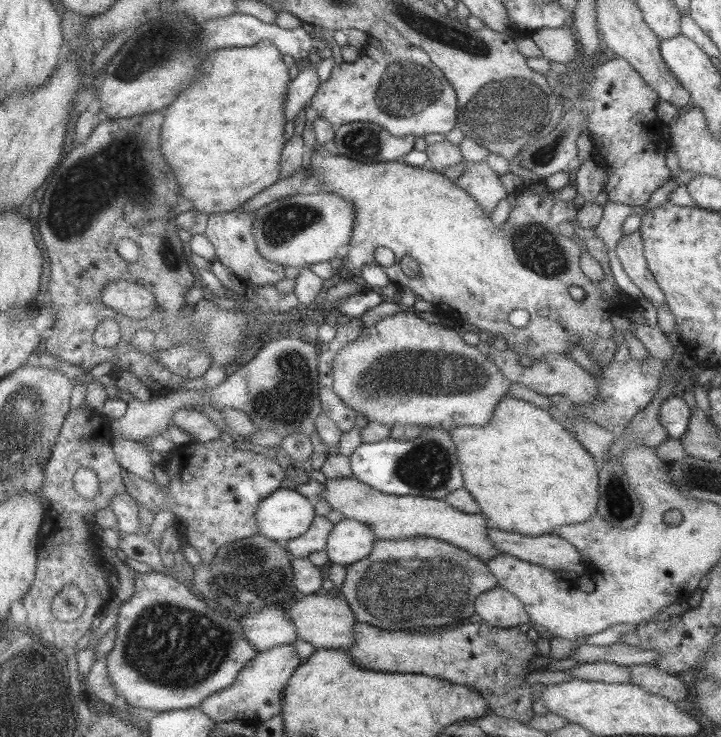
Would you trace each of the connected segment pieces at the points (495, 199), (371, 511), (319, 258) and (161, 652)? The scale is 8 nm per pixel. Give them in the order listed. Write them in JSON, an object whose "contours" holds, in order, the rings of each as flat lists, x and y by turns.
{"contours":[[[469,161,463,175,459,175,453,182,465,190,489,218,497,203,507,196,498,174,485,161]],[[354,477,326,478,321,499,329,503,330,510,338,510,342,518,365,524,376,539,400,540,417,536,433,538,461,548,486,562,501,554,488,538,488,528,480,514,467,514,445,503,443,499,423,496,395,496,371,488]],[[326,192,295,194,265,204,255,210,251,233,257,251,265,261,303,269,310,264,331,260,337,248,347,245,353,228,353,206]],[[152,572,135,573,133,595,118,607,115,638,105,660,115,695,123,696,131,707,168,711,197,707,203,698,227,688,255,654,257,649,245,639,237,619,217,614,169,574]]]}

